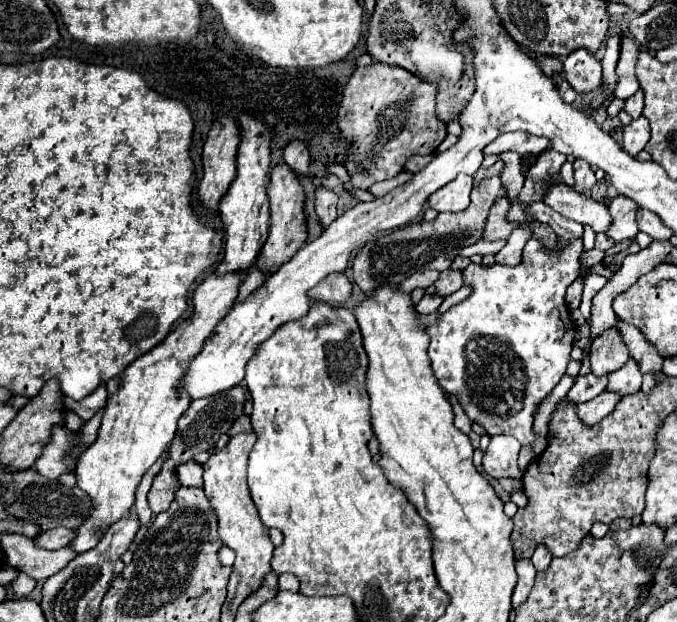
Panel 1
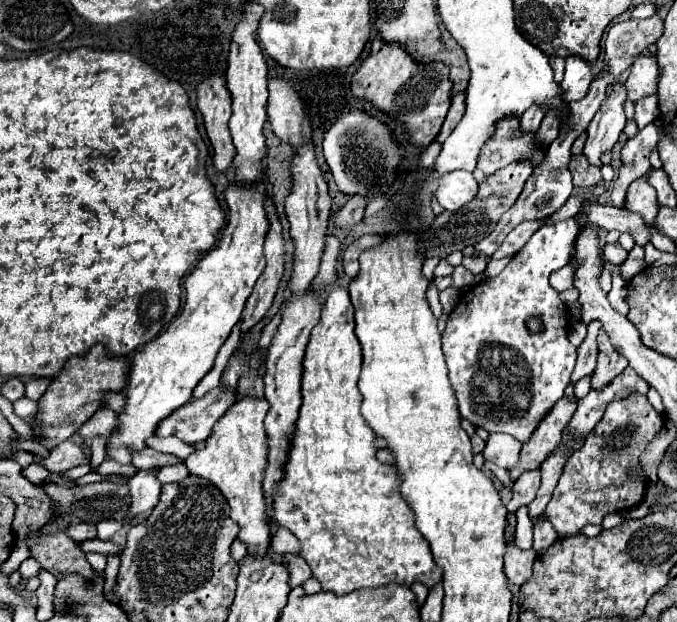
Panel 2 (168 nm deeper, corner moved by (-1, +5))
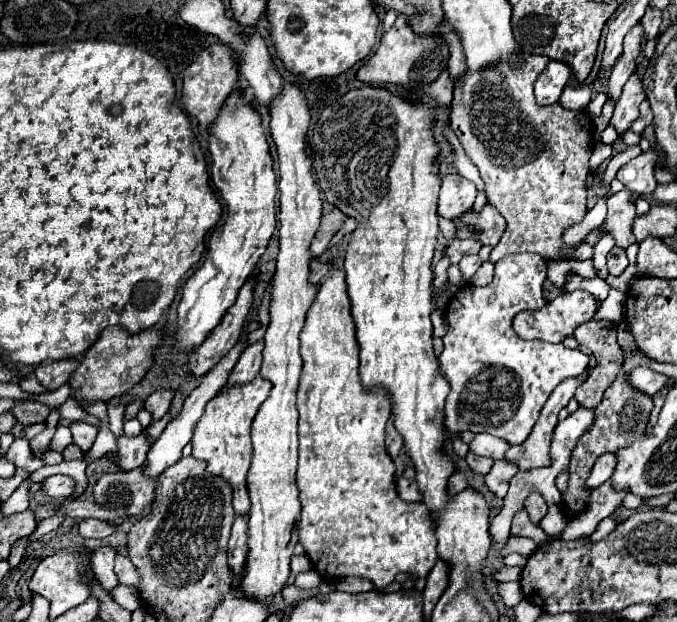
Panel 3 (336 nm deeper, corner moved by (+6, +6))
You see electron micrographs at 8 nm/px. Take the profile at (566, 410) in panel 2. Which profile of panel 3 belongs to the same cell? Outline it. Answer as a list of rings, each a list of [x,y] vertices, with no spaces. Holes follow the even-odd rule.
[[[495,460],[491,472],[485,476],[485,484],[489,486],[491,492],[495,492],[497,496],[505,496],[507,488],[509,488],[509,480],[513,478],[513,474],[517,472],[517,464],[509,462],[509,460]]]

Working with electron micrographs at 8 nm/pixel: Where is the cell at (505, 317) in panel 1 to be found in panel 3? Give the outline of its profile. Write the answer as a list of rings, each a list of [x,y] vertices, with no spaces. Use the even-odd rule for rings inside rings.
[[[531,252],[511,254],[495,264],[491,284],[465,284],[449,300],[445,312],[445,348],[439,354],[439,364],[451,384],[445,404],[445,424],[451,434],[465,430],[475,434],[487,432],[509,444],[521,444],[531,434],[549,392],[561,380],[577,376],[587,368],[589,356],[581,350],[539,340],[521,340],[511,328],[515,314],[547,306],[543,298],[545,278],[547,262],[541,256]]]

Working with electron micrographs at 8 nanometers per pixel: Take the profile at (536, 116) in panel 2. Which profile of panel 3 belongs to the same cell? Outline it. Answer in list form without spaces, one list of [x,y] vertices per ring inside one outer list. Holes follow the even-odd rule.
[[[549,62],[549,68],[535,82],[535,98],[539,106],[555,104],[571,78],[571,68],[565,62]]]

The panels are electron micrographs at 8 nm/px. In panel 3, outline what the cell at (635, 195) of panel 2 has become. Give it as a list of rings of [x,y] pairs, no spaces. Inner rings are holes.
[[[647,150],[637,158],[629,160],[625,166],[621,166],[617,172],[617,180],[621,180],[623,186],[635,192],[639,198],[645,198],[657,186],[653,176],[653,168],[657,166],[657,160],[659,160],[659,152]]]

